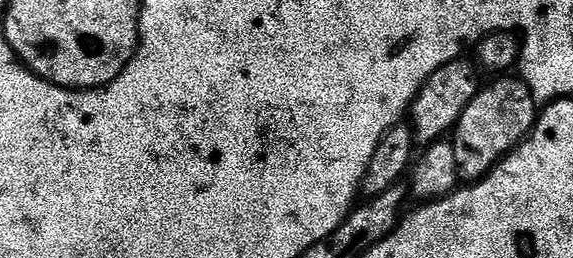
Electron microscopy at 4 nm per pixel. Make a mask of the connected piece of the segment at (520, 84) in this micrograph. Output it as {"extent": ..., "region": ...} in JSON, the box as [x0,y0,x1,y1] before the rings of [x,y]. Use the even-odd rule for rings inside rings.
{"extent":[453,77,537,181],"region":[[[499,77],[491,84],[484,86],[469,101],[465,113],[461,113],[453,138],[453,154],[457,156],[459,178],[463,181],[478,181],[487,176],[503,160],[511,154],[530,133],[537,118],[537,104],[533,101],[533,93],[529,93],[527,84],[522,78]]]}

